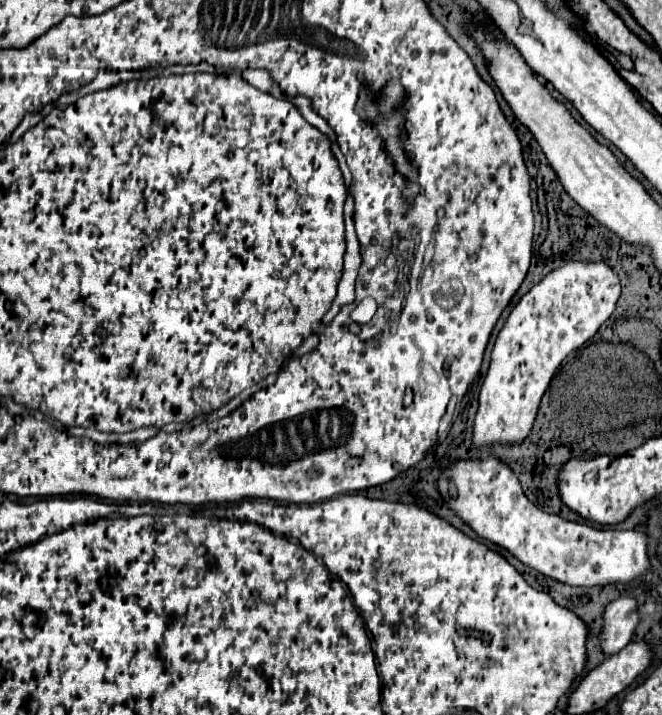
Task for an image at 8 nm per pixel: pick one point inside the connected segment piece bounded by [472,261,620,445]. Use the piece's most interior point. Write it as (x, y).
(567, 307)

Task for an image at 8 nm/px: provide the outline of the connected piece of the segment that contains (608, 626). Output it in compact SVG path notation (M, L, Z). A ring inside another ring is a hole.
M618 597L604 609L604 625L598 635L598 643L604 655L614 655L622 647L626 647L632 639L634 627L638 623L636 599L634 597Z

